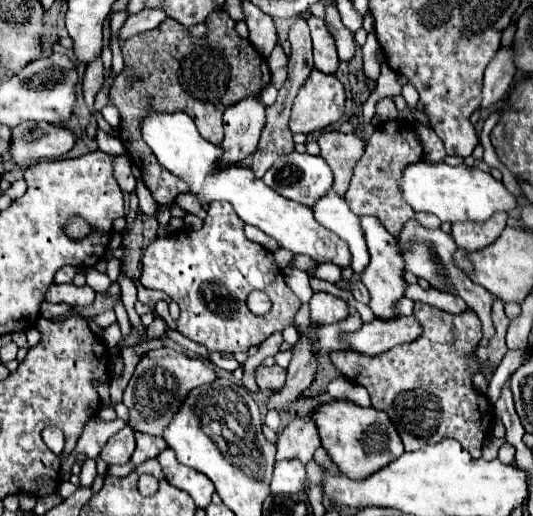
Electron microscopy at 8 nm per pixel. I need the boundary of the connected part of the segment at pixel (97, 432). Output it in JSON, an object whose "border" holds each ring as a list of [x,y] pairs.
{"border":[[[99,417],[91,419],[85,425],[85,431],[79,437],[79,443],[75,447],[77,453],[85,453],[89,459],[97,459],[101,447],[107,443],[109,437],[113,437],[117,431],[121,431],[125,427],[123,419],[115,419],[115,421],[101,421]]]}

